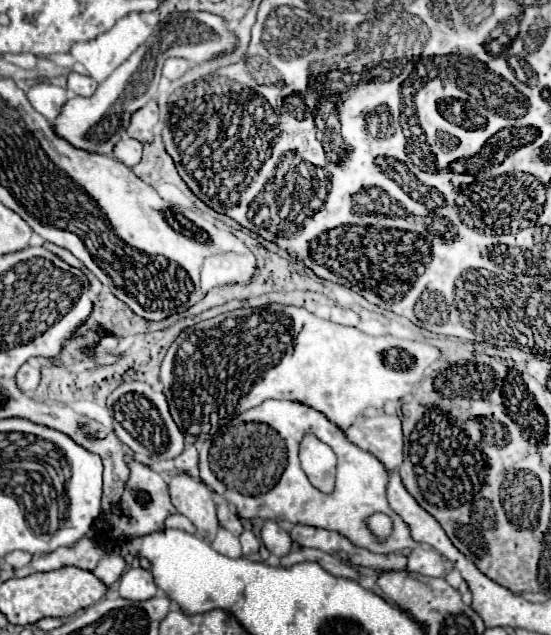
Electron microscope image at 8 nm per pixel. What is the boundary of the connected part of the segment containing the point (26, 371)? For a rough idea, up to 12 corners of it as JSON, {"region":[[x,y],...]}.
{"region":[[24,364],[16,382],[24,392],[40,384],[40,368]]}

